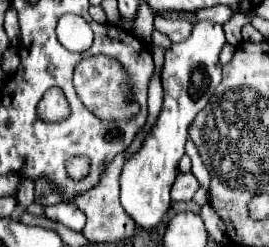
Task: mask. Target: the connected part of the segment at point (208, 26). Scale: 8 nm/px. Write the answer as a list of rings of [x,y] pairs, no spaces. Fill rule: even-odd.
[[[199,21],[187,41],[171,45],[165,53],[163,67],[163,91],[165,103],[161,115],[145,139],[141,151],[133,155],[121,173],[121,205],[125,213],[135,221],[137,227],[151,231],[157,227],[171,207],[171,185],[179,175],[179,159],[185,155],[185,141],[188,127],[196,114],[209,103],[215,93],[215,87],[221,81],[219,53],[225,45],[223,25],[215,21]],[[195,73],[195,79],[193,79]]]

